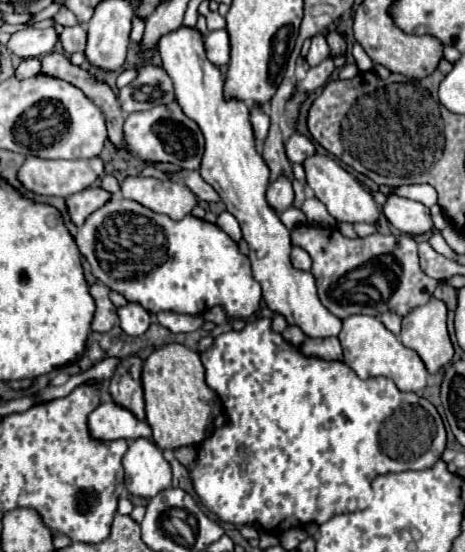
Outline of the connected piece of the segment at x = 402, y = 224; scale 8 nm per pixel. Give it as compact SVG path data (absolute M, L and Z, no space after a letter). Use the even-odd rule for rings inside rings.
M395 193L387 195L387 201L381 205L381 211L389 219L389 223L403 233L417 235L417 233L429 233L433 229L431 215L425 205L399 197Z

